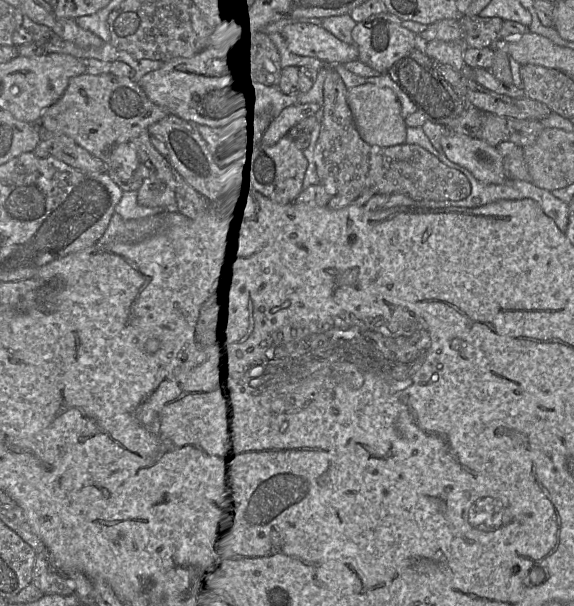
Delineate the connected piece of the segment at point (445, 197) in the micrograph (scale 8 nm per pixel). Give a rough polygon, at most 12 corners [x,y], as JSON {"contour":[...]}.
{"contour":[[334,66],[314,151],[334,195],[467,197],[471,184],[416,144],[359,135]]}

